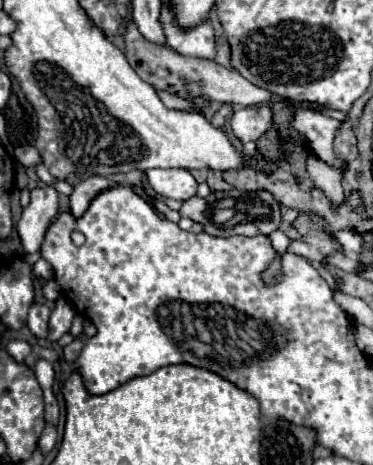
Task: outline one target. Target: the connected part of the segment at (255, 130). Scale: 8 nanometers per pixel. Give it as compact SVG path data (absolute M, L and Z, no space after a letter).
M260 106L260 108L242 108L236 110L232 116L232 130L234 136L240 142L248 142L248 140L258 140L272 124L272 112L268 106Z

